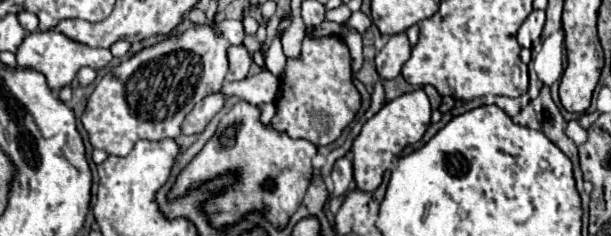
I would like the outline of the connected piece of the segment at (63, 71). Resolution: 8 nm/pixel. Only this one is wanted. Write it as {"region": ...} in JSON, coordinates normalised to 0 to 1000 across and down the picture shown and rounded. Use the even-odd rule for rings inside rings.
{"region":[[[59,127],[59,136],[46,144],[39,161],[39,178],[33,186],[33,203],[26,220],[26,254],[29,254],[29,280],[36,280],[36,288],[56,288],[56,297],[69,305],[79,339],[82,381],[95,390],[101,364],[115,356],[124,331],[128,288],[147,280],[154,297],[164,297],[164,288],[177,280],[177,263],[183,254],[183,229],[180,229],[180,212],[170,212],[170,203],[144,203],[128,178],[118,178],[115,161],[108,161],[105,144],[98,144],[92,127],[79,127],[79,136]]]}

